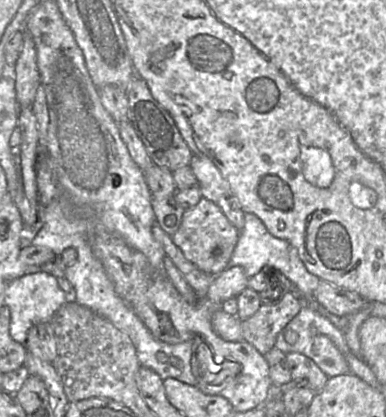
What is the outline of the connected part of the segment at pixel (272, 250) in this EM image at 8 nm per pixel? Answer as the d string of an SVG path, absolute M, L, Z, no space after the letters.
M245 213L244 221L227 268L241 266L248 278L259 273L263 268L276 268L294 284L301 295L313 298L314 291L321 280L307 270L297 250L288 241L269 233L256 215Z

